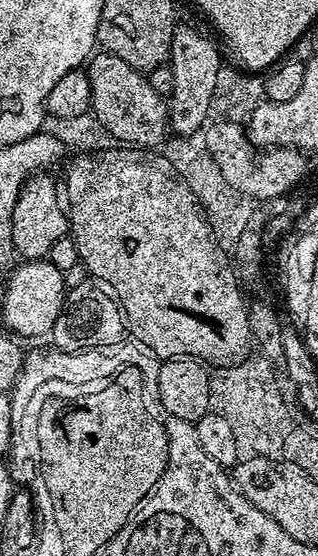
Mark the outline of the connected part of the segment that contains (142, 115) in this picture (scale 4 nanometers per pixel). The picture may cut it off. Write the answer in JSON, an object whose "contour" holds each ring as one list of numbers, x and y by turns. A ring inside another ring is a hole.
{"contour":[[93,53,87,63,86,73,90,80,91,113,95,115,103,129,108,134,112,133,120,141,117,143,123,144,125,147,142,150,160,148,164,142,164,137,169,137,170,134,170,106,165,95,154,92,154,88,150,88,147,77,141,71,130,68,130,64,126,64,126,60,121,60,119,56,113,54]]}

